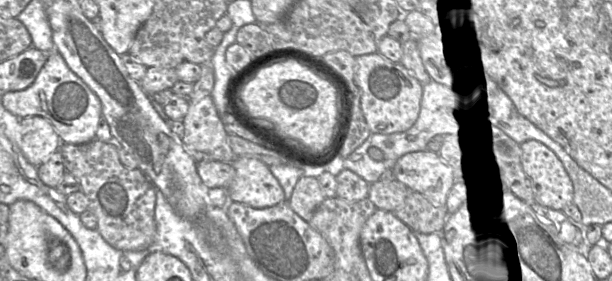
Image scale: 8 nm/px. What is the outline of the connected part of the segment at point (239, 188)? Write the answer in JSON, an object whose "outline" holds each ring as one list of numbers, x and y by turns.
{"outline":[[236,157,232,163,235,178,225,189,229,202,262,209,285,201,283,188,271,173,269,166,258,159]]}

